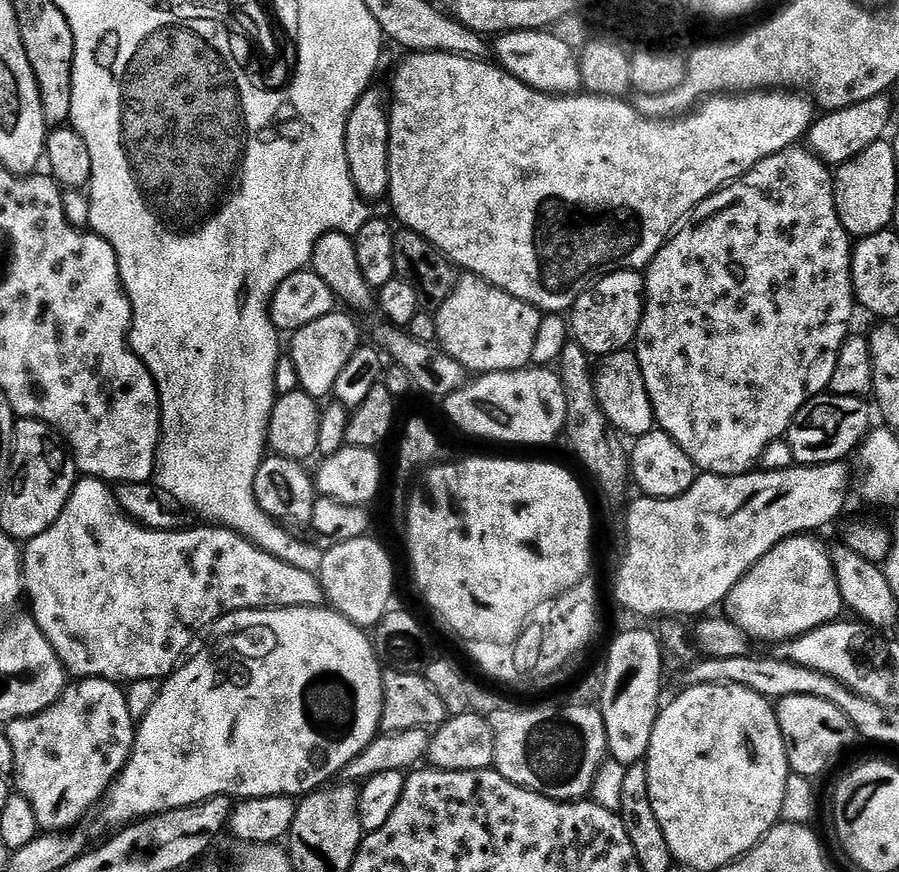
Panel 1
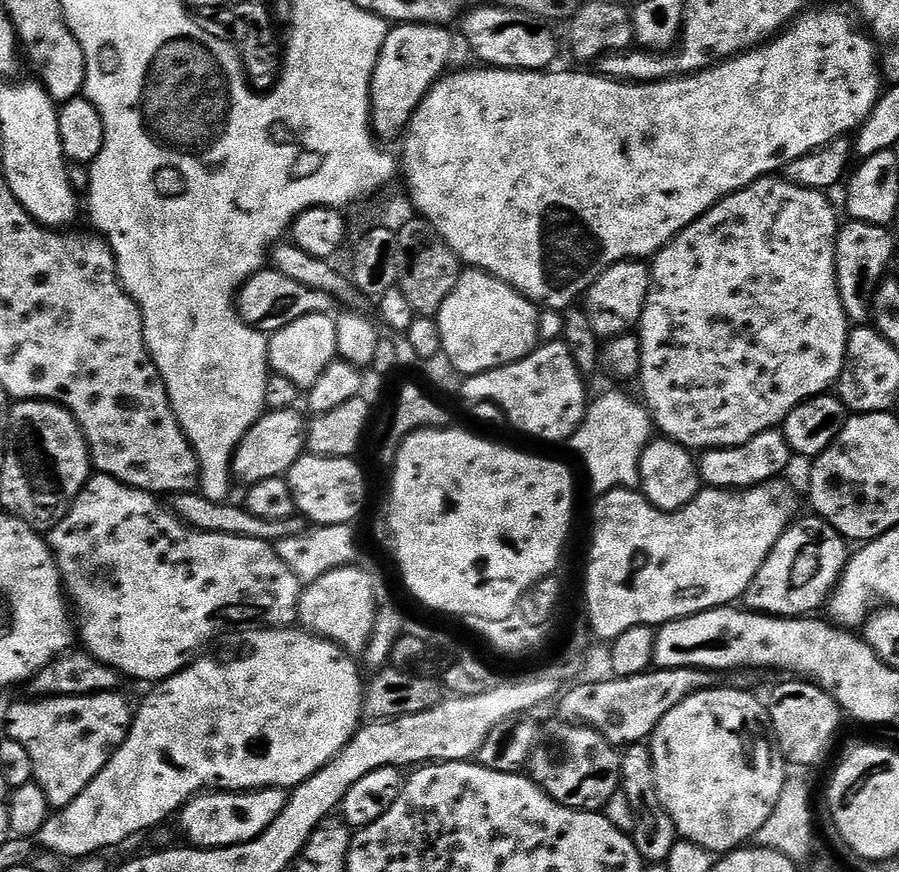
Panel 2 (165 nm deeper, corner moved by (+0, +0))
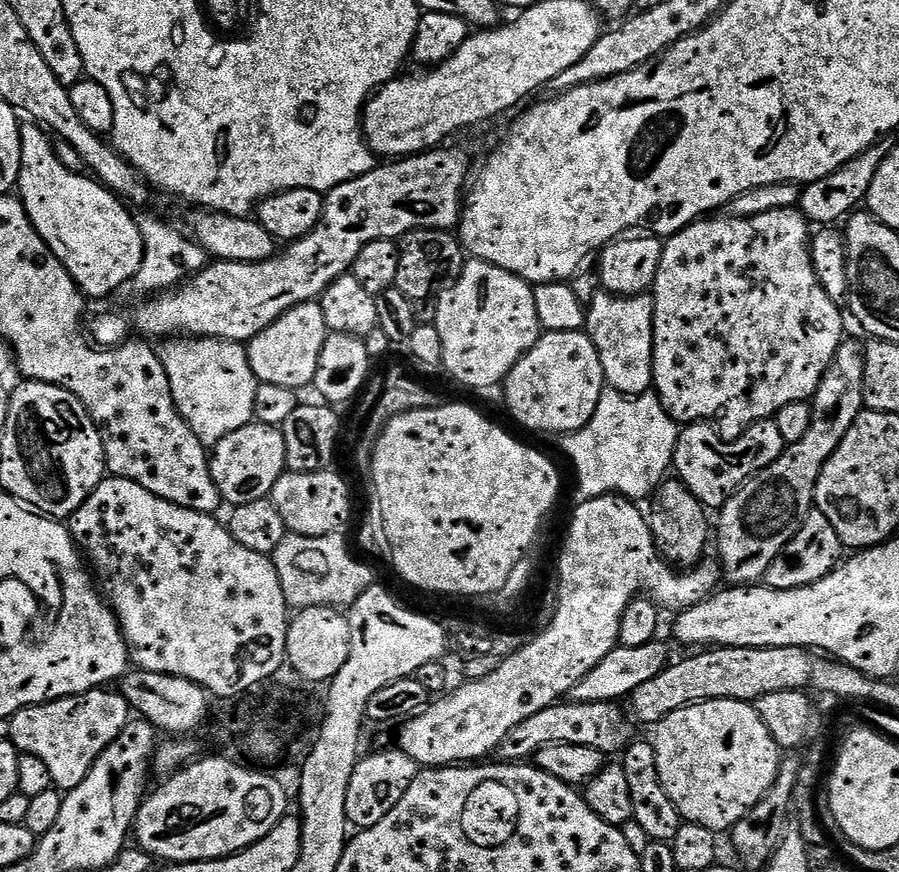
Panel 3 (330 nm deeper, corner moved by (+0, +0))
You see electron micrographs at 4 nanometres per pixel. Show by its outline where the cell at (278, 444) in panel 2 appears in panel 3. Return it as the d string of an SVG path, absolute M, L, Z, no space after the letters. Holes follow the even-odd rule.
M255 422L226 434L222 442L211 449L210 463L212 477L218 486L221 497L229 500L229 505L258 502L271 497L278 478L288 468L286 462L286 438L283 431L274 424L257 424Z

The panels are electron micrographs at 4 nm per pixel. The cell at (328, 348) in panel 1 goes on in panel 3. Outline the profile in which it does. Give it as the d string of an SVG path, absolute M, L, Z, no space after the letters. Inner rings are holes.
M319 303L299 304L282 314L282 318L266 326L266 330L258 333L253 340L247 341L248 361L257 381L297 390L304 390L307 384L309 387L315 381L318 358L322 354L328 333L326 318Z

